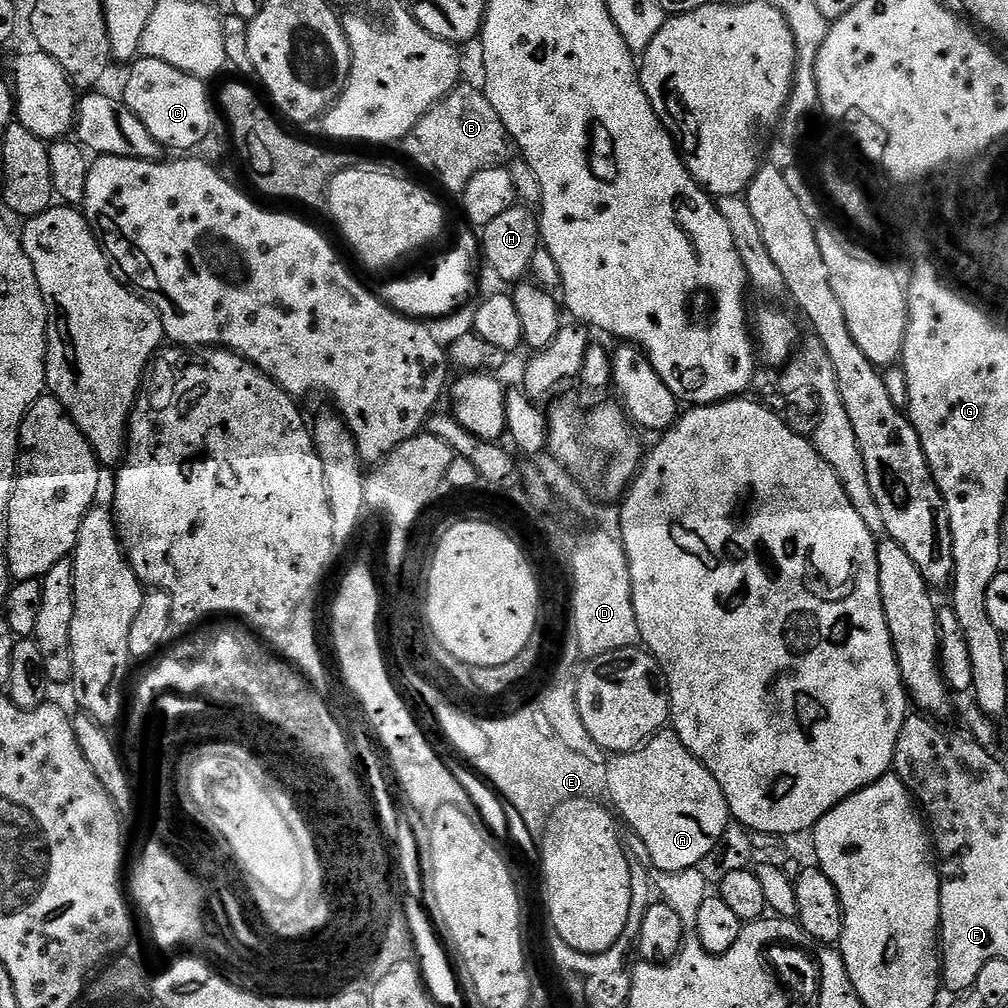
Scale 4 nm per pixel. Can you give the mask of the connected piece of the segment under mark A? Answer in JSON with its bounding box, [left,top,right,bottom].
[607,730,730,872]

